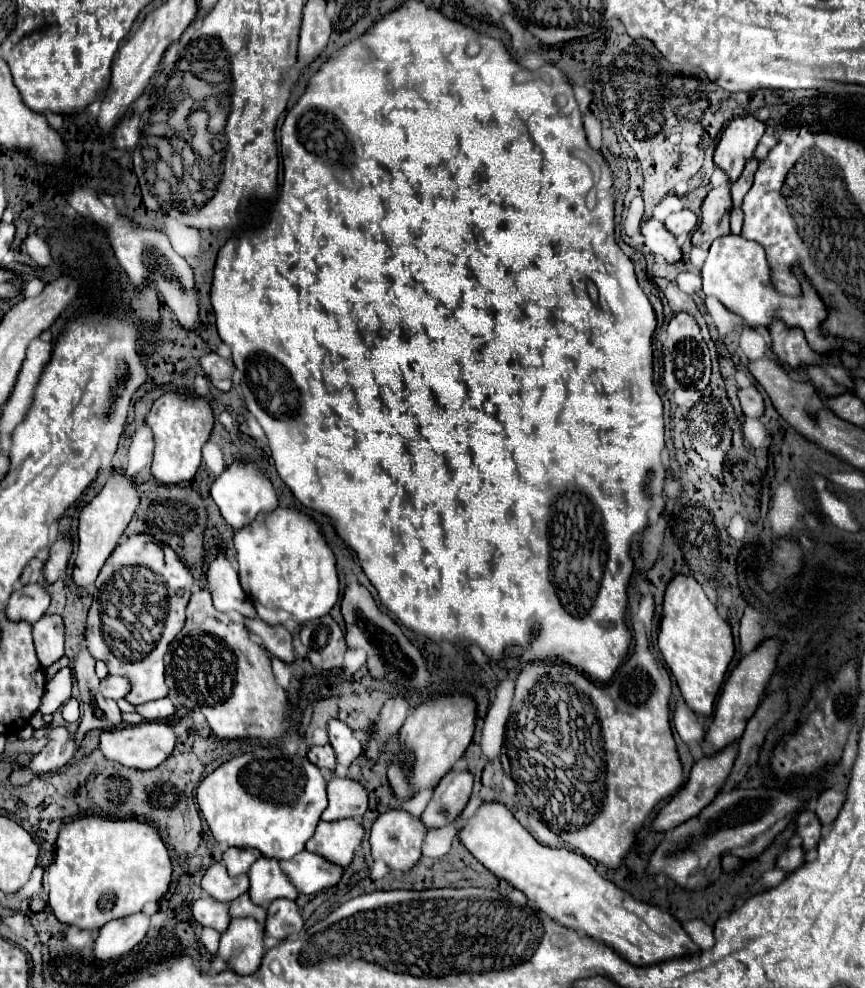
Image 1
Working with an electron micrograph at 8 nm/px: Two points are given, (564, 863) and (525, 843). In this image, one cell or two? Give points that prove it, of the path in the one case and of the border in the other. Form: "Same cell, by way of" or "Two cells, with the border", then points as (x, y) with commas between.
Same cell, by way of (545, 857)

